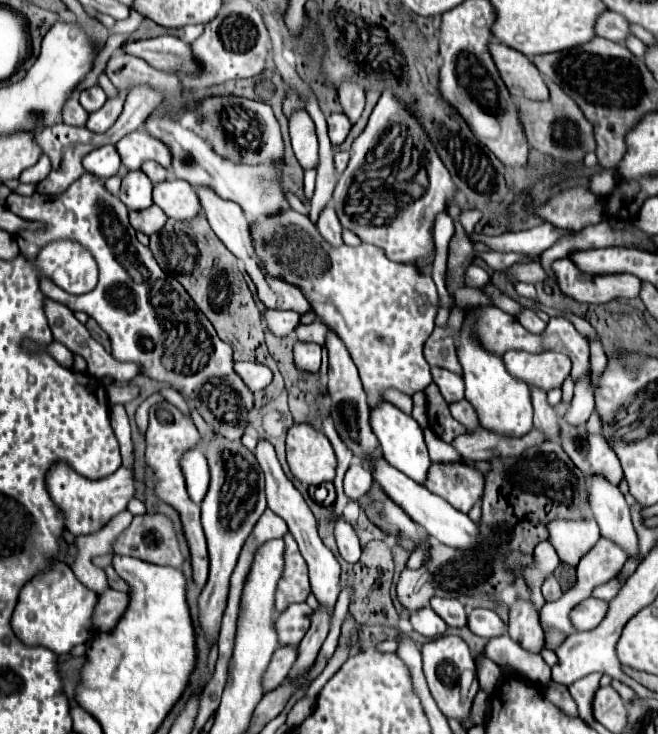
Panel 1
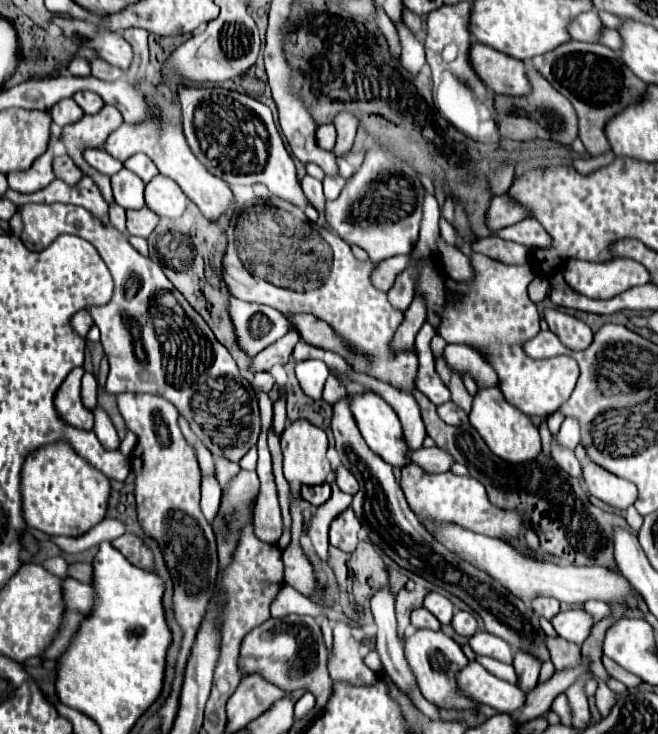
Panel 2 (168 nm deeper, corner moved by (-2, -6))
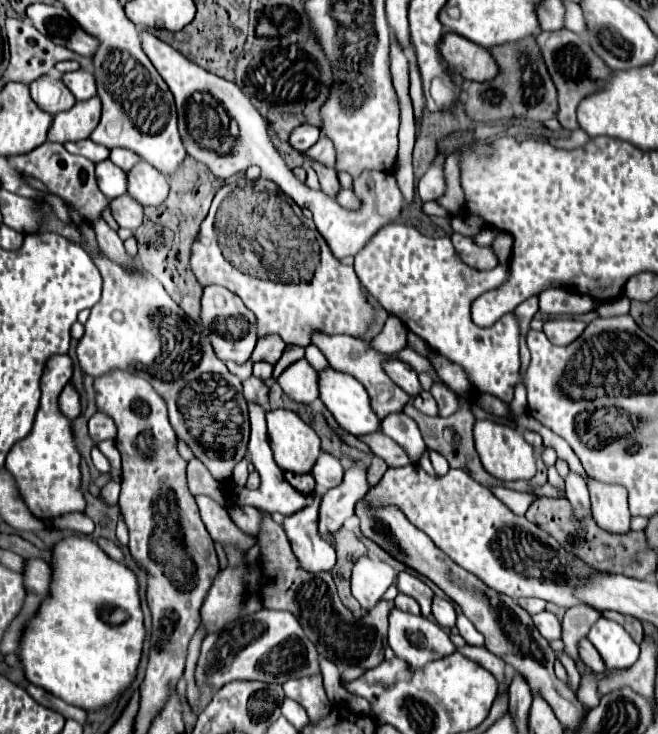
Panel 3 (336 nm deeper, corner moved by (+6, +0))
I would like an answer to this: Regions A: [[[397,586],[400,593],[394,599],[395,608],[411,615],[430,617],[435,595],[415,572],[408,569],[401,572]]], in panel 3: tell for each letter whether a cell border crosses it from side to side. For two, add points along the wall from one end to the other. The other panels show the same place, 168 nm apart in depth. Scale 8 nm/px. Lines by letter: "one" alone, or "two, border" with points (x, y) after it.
A: two, border (400, 593), (411, 596), (419, 606), (421, 614)

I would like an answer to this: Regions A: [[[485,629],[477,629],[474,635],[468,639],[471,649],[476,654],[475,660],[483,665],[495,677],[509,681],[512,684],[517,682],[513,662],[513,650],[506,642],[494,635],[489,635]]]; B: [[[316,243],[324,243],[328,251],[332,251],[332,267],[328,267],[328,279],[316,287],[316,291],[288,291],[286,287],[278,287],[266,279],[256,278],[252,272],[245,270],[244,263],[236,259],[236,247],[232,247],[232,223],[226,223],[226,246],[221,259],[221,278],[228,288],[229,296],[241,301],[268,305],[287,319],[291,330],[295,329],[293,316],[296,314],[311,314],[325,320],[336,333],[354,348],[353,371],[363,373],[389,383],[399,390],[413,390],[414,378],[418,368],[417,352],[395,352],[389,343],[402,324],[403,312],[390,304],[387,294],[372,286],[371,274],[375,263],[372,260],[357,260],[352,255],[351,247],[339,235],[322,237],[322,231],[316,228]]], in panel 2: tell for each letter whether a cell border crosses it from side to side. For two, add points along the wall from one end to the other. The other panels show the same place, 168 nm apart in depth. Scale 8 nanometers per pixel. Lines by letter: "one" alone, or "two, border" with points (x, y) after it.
A: two, border (476, 654), (491, 656), (510, 664)
B: one

